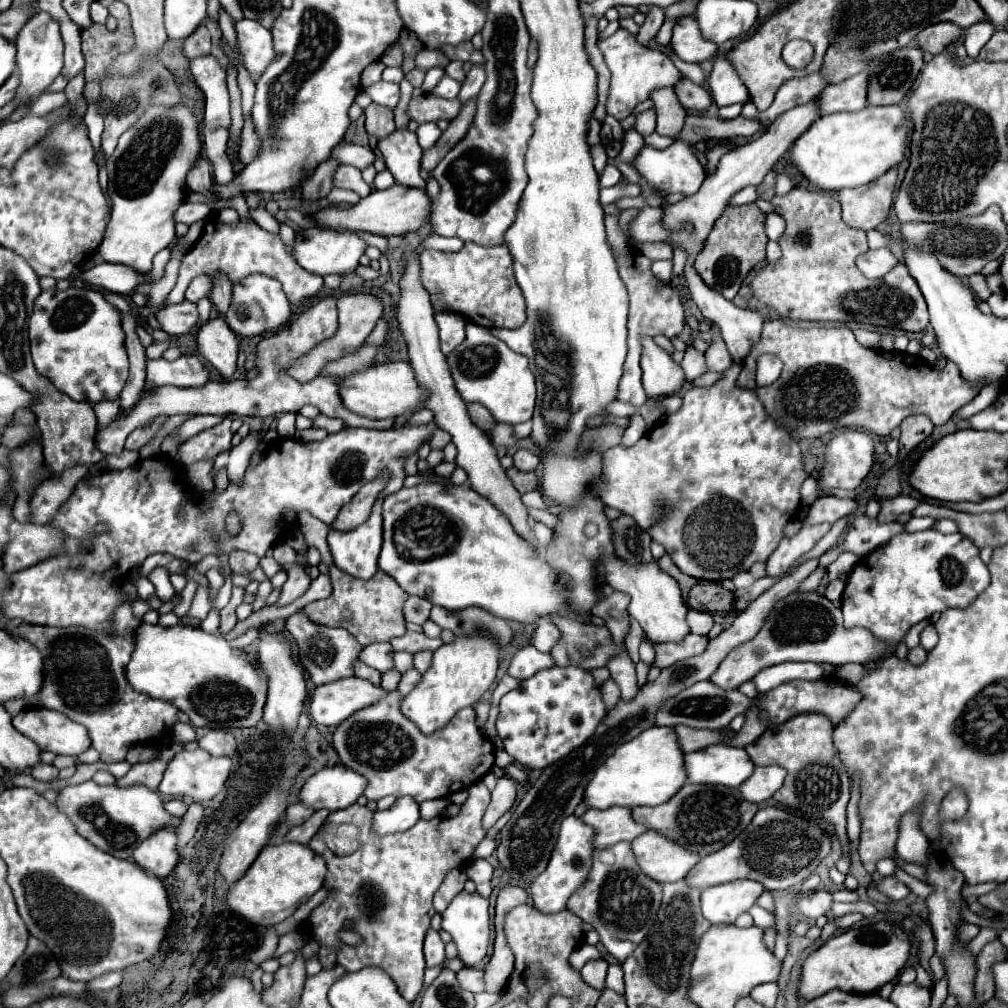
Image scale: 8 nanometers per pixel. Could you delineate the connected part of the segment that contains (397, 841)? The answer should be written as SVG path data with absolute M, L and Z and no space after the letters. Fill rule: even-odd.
M476 782L470 786L470 796L462 804L462 812L458 816L436 816L432 820L420 818L414 828L390 836L376 836L370 830L372 812L366 806L352 804L344 810L332 812L326 820L326 828L344 822L358 826L360 848L348 856L332 854L324 844L324 828L310 840L308 846L326 860L328 874L324 888L330 892L326 900L310 912L306 932L320 946L338 948L338 964L346 970L354 972L364 966L384 968L396 982L398 992L408 1002L414 1002L422 990L426 968L422 944L426 930L430 928L428 910L432 910L432 898L446 874L454 868L466 866L474 854L474 846L482 842L482 816L488 804L490 790L482 782ZM348 922L362 938L358 946L348 946L338 938L338 932L344 930Z

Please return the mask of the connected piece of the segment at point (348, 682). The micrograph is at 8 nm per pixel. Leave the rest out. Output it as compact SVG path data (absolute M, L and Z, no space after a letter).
M350 676L338 682L322 684L310 698L310 716L316 724L336 726L350 714L380 702L388 690L374 686L362 678Z

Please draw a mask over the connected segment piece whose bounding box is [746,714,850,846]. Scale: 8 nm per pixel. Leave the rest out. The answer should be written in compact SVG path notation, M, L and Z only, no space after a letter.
M798 714L782 726L768 726L768 730L746 746L746 752L756 766L778 764L790 774L784 780L784 786L774 794L774 800L794 812L802 812L806 818L824 818L834 824L842 846L846 838L846 804L850 800L850 776L834 750L832 740L834 724L826 714Z

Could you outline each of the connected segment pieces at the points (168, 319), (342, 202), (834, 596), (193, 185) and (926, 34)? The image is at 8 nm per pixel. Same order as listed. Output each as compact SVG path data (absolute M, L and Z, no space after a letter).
M184 300L180 304L172 304L164 308L162 312L158 312L156 318L162 324L164 332L182 336L182 334L190 334L192 328L198 324L198 310L196 304Z
M332 188L330 194L326 196L330 204L334 206L354 206L354 202L358 202L358 194L350 192L350 190L342 190L342 188Z
M839 579L830 582L824 591L824 596L830 601L840 600L844 591L845 583Z
M200 156L198 162L196 162L196 166L192 166L190 174L186 176L186 184L190 186L190 190L214 198L214 196L208 192L210 186L212 186L212 176L210 176L210 162L208 162L204 156Z
M940 22L940 24L932 24L928 28L924 28L916 42L922 50L930 52L930 54L938 54L944 50L944 46L948 46L950 42L956 42L960 38L960 26L952 24L952 22Z

